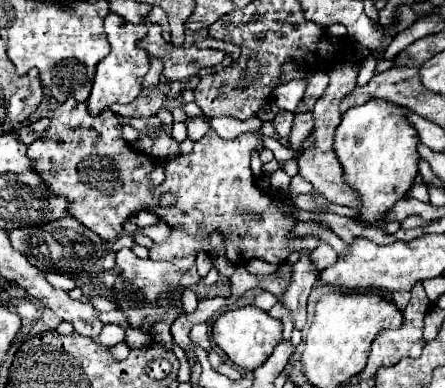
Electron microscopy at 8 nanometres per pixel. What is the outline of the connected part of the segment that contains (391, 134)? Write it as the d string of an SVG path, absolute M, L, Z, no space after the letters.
M370 99L360 107L352 107L342 115L342 123L336 129L334 153L344 171L344 183L358 195L360 207L358 221L374 225L382 221L384 213L400 199L406 197L412 181L418 173L418 137L404 113L382 99Z

